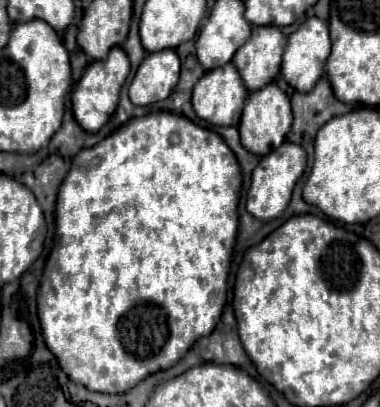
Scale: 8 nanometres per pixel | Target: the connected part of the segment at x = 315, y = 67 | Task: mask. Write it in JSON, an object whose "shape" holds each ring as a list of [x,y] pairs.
{"shape":[[[310,17],[298,31],[288,37],[282,59],[282,75],[296,91],[310,91],[322,77],[328,55],[328,25],[318,17]]]}

